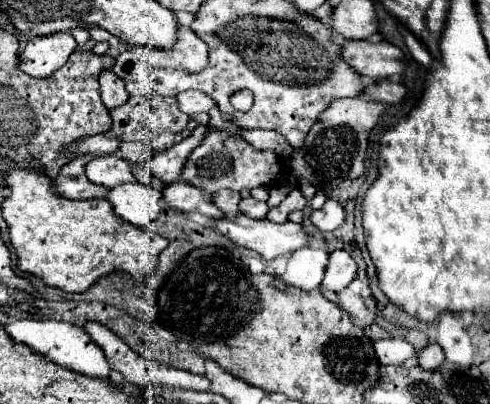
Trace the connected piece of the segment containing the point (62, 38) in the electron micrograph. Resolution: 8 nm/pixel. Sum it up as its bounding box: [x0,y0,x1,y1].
[20,32,76,78]

